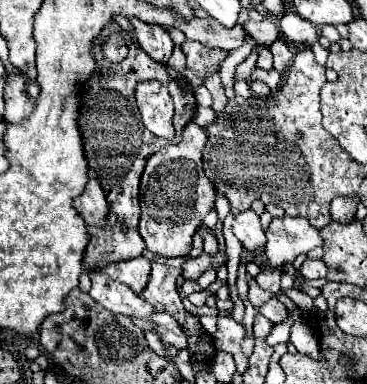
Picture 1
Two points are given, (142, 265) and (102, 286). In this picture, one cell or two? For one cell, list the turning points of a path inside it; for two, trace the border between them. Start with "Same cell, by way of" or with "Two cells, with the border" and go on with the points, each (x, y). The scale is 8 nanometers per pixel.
Two cells, with the border (104, 271), (108, 277), (128, 285), (136, 295), (140, 296)

